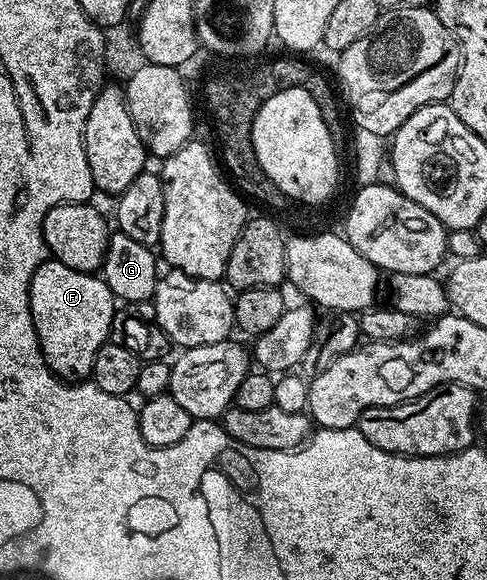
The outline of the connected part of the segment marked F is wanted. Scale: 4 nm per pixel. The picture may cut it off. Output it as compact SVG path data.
M56 260L40 262L33 270L31 284L29 285L29 307L37 333L37 343L45 357L45 365L57 375L58 378L67 382L79 382L88 379L93 373L95 364L95 352L103 343L110 341L109 329L114 329L113 305L115 299L111 288L107 288L105 279L96 273L88 274L79 272L75 268L67 268L67 264Z

